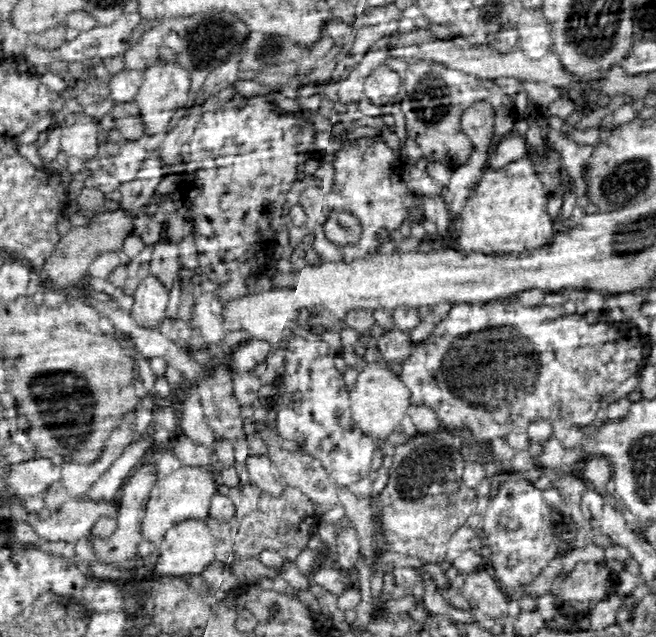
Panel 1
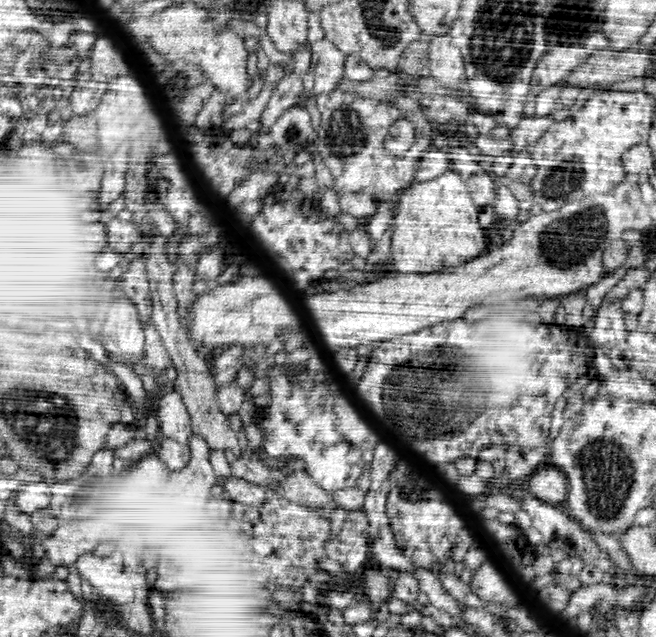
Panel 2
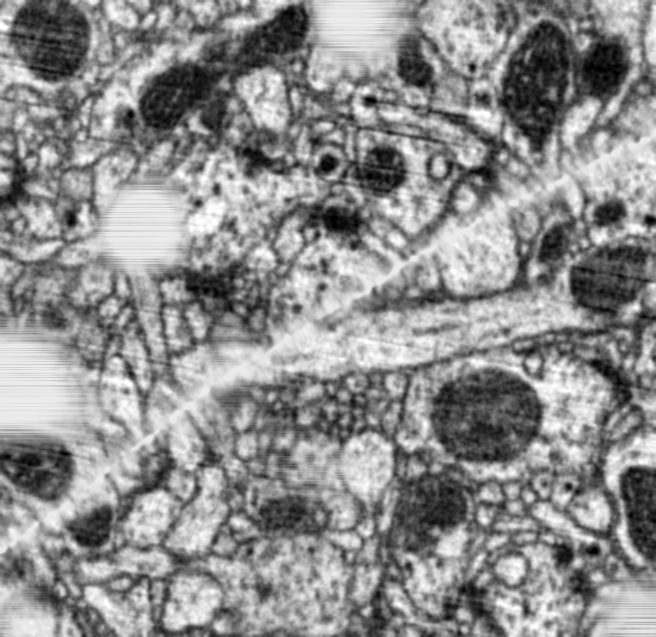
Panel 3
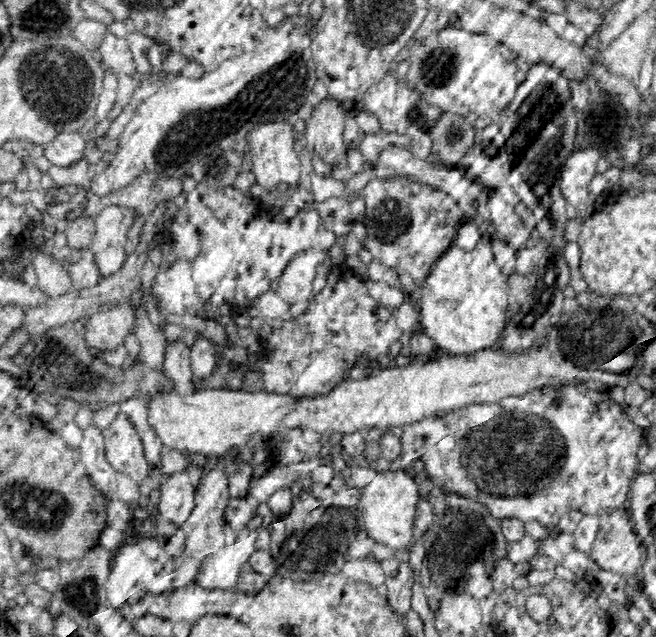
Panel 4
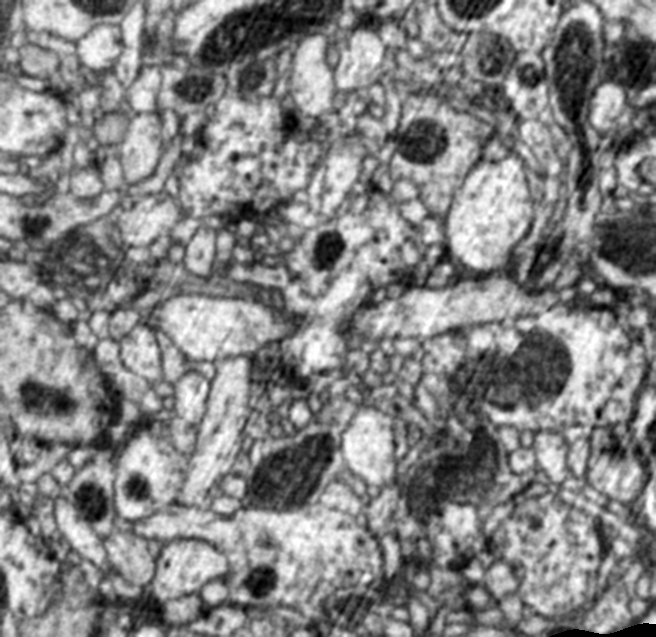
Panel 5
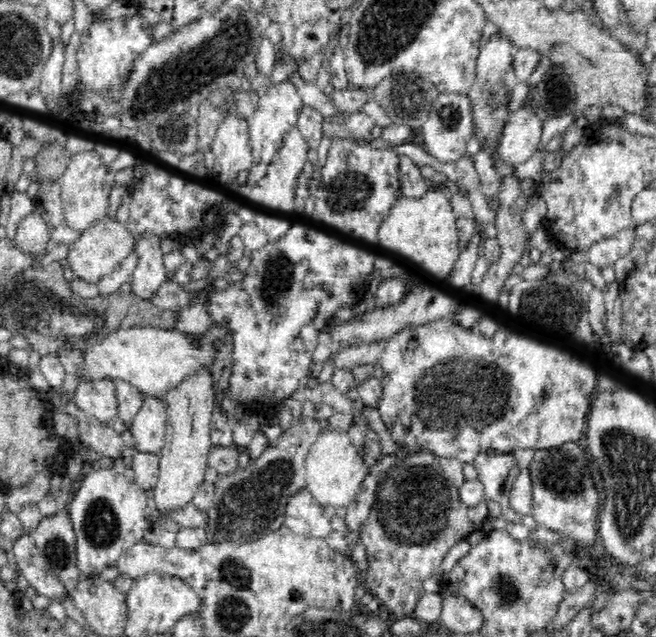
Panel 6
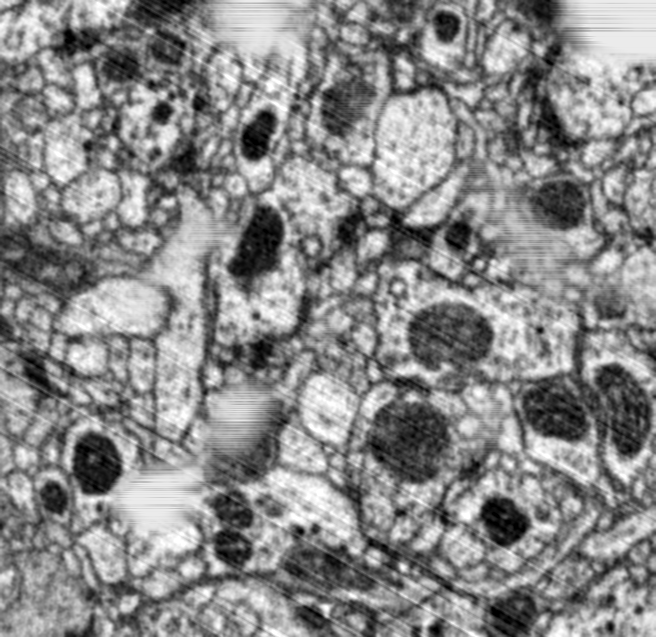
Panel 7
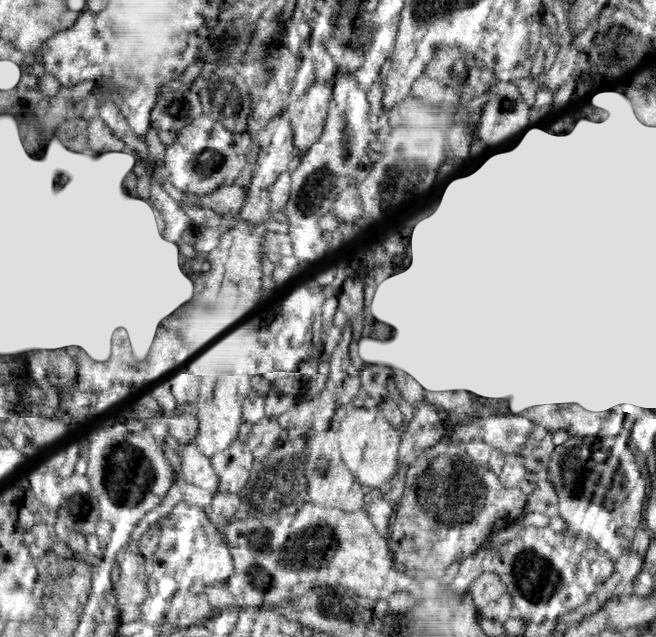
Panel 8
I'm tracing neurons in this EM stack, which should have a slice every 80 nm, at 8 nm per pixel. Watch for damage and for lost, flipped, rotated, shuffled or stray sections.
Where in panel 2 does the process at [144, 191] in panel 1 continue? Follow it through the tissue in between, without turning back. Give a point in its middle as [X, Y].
[113, 182]

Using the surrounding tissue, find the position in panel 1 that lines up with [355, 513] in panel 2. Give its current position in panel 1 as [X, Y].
[360, 500]

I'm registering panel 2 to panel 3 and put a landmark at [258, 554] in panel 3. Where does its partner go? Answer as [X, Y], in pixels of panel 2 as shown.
[250, 512]

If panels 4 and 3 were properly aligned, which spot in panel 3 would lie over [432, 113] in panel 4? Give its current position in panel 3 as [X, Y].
[428, 64]

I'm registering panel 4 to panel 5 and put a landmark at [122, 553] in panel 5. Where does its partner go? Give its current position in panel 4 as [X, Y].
[150, 633]

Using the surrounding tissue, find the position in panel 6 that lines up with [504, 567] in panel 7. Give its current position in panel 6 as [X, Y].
[505, 636]

